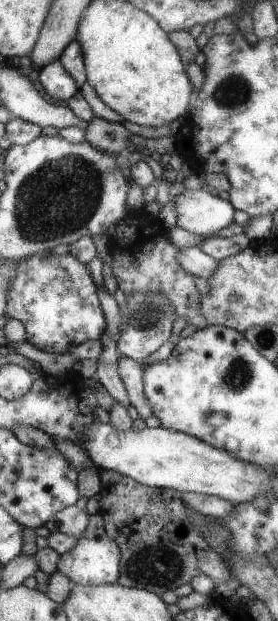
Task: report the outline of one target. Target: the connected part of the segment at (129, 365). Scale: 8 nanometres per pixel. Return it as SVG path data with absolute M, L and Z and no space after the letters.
M120 356L118 358L118 373L124 382L128 395L130 395L130 406L136 408L141 419L146 420L152 417L153 410L148 399L146 399L142 385L143 369L141 363L129 357Z

